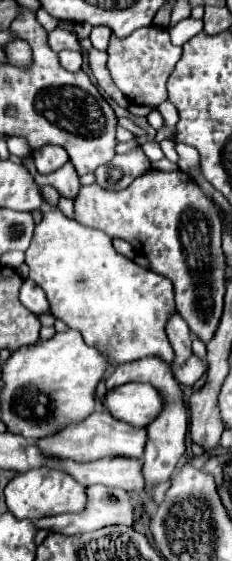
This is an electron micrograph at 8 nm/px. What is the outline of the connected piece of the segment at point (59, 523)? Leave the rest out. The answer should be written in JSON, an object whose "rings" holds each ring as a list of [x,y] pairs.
{"rings":[[[92,485],[86,489],[88,493],[88,507],[82,513],[72,513],[72,515],[60,515],[60,517],[44,517],[42,521],[34,521],[38,529],[50,529],[54,533],[66,533],[66,535],[76,535],[76,533],[88,533],[96,531],[108,525],[134,525],[134,505],[128,495],[128,491],[118,489],[118,487],[102,487],[102,485]]]}

